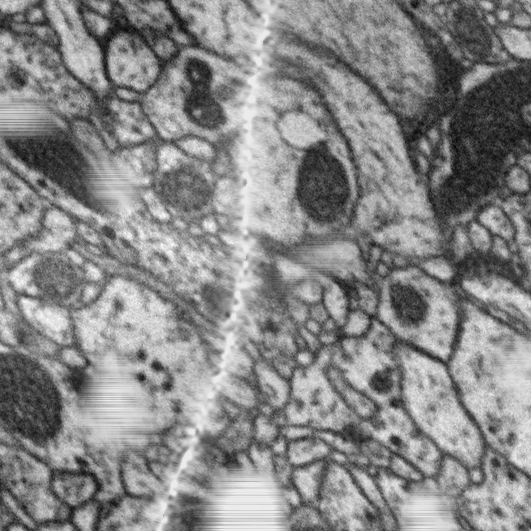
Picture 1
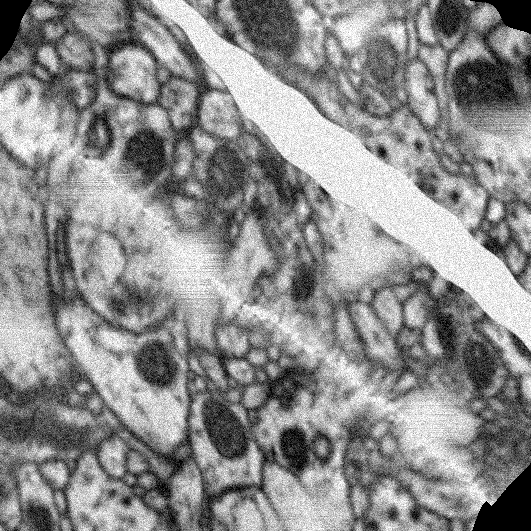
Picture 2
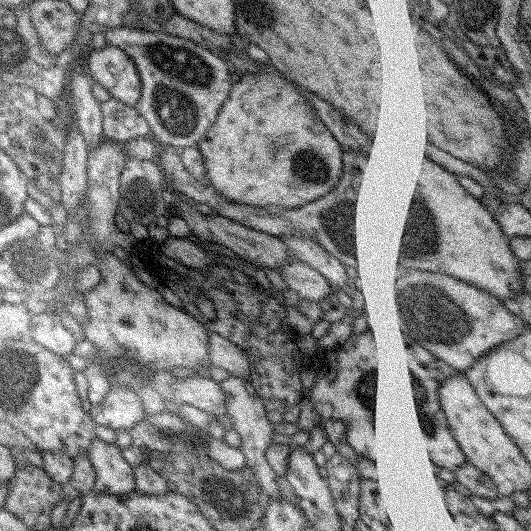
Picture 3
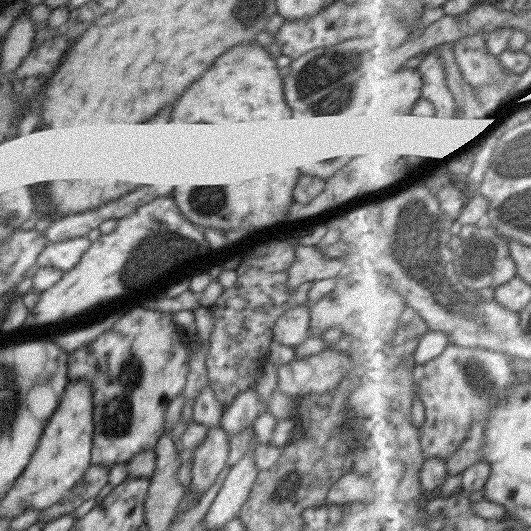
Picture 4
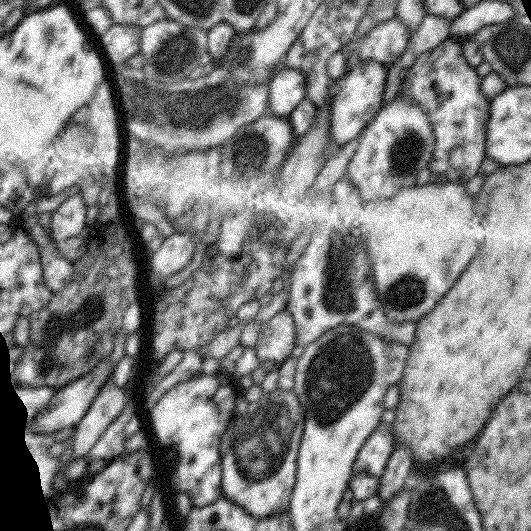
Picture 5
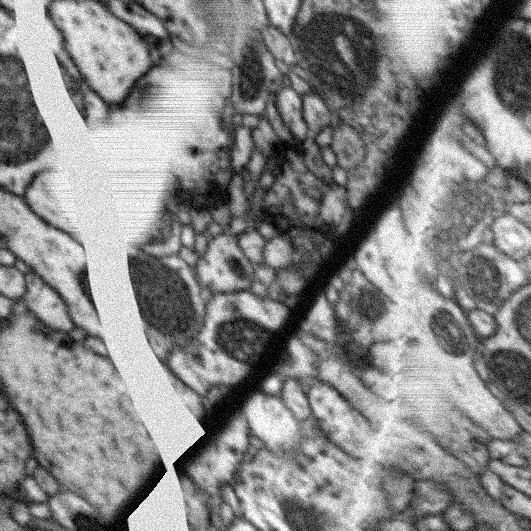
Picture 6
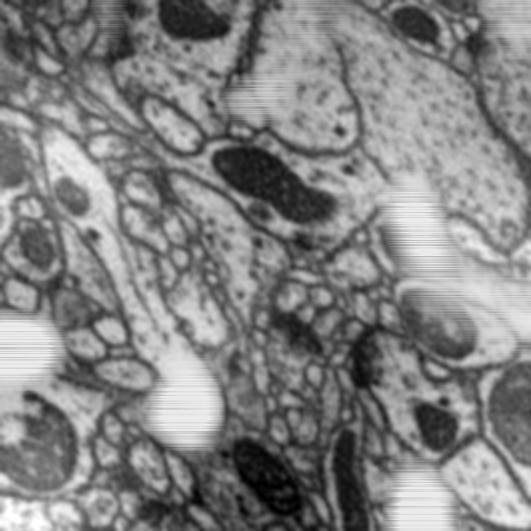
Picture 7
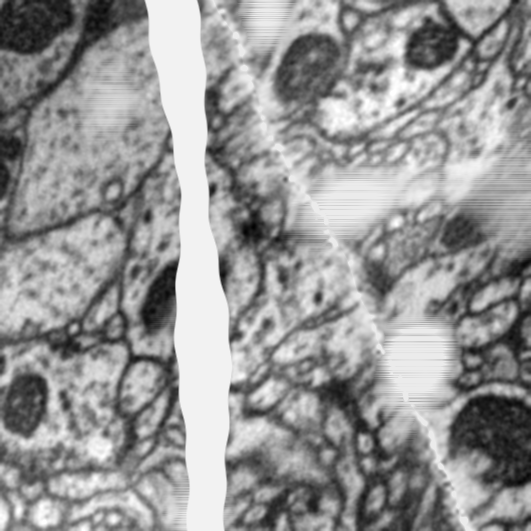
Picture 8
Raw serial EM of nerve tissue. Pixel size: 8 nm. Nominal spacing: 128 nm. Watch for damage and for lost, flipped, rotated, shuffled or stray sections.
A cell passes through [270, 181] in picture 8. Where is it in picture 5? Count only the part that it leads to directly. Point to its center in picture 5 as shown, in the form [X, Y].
[275, 341]

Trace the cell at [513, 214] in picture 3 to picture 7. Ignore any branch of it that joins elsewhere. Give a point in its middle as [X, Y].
[471, 240]

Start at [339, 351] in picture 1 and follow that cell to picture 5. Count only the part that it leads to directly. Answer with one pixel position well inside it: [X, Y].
[174, 448]

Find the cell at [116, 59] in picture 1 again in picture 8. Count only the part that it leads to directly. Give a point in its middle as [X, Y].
[144, 378]

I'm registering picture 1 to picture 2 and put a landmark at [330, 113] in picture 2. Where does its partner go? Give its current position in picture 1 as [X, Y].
[125, 249]

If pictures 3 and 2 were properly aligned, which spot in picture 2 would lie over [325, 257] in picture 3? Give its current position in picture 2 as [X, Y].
[193, 349]

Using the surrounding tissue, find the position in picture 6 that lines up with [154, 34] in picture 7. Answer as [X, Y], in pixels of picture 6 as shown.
[344, 502]

